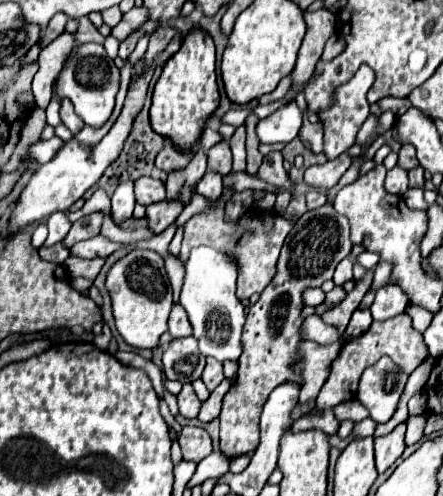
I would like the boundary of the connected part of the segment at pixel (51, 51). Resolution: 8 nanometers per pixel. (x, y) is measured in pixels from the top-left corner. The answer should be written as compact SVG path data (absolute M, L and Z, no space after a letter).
M62 32L56 40L52 40L48 46L42 48L38 56L38 72L32 80L32 92L36 96L36 104L40 108L46 108L52 96L52 86L64 68L66 56L76 48L76 36L70 32Z

